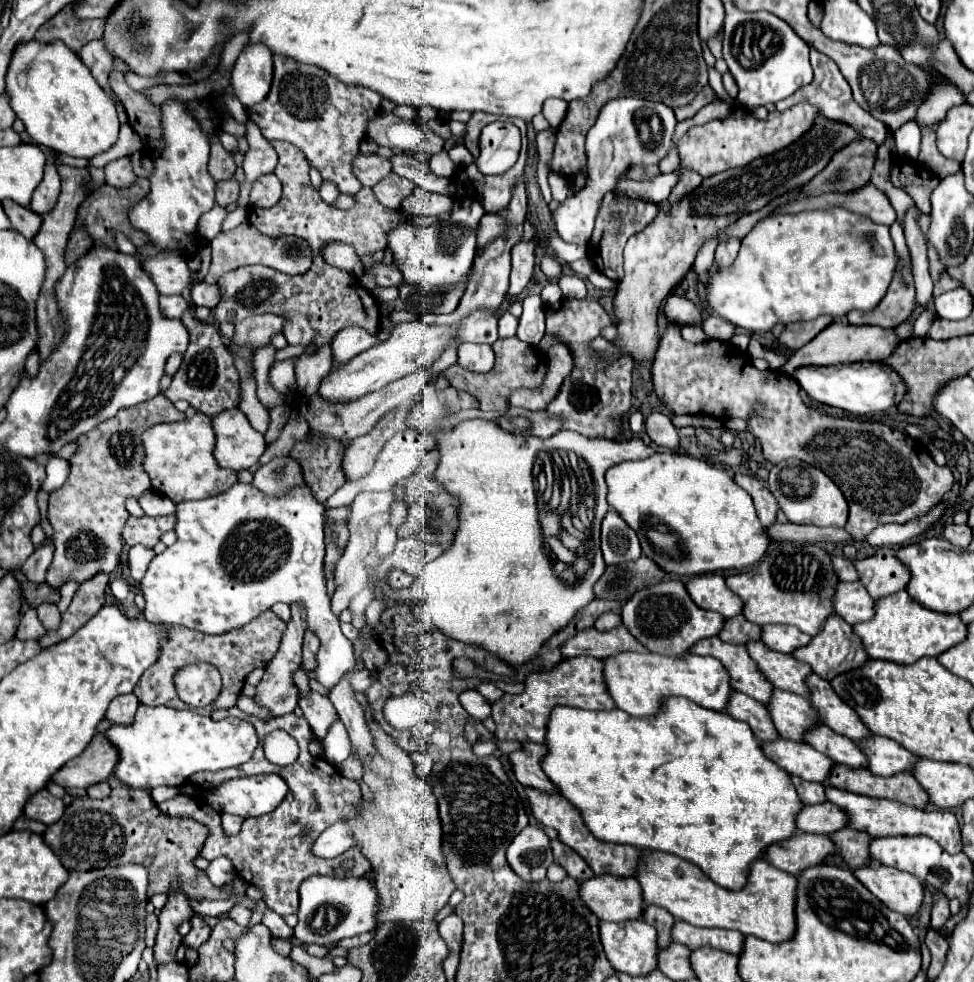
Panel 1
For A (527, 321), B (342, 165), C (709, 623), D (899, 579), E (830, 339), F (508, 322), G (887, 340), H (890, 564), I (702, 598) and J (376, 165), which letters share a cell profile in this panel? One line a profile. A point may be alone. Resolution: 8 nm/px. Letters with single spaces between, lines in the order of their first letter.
A
B
C
D H
E G
F
I
J

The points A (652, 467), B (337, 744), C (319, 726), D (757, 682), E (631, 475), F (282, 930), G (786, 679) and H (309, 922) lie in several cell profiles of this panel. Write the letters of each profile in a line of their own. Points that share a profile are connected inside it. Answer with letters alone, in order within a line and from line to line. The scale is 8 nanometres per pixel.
A E
B
C
D
F
G
H

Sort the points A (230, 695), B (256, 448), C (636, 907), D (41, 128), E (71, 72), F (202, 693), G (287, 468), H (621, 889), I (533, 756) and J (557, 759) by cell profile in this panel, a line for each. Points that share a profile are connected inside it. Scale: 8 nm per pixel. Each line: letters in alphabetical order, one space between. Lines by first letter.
A
B
C H
D E
F
G
I
J

